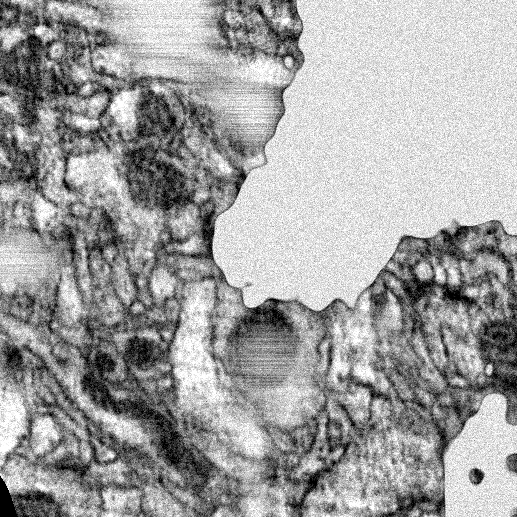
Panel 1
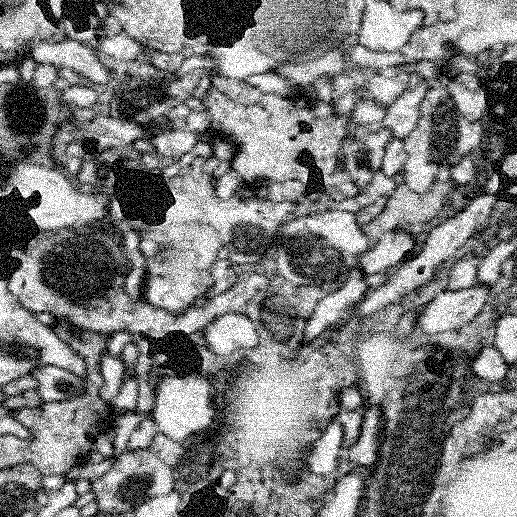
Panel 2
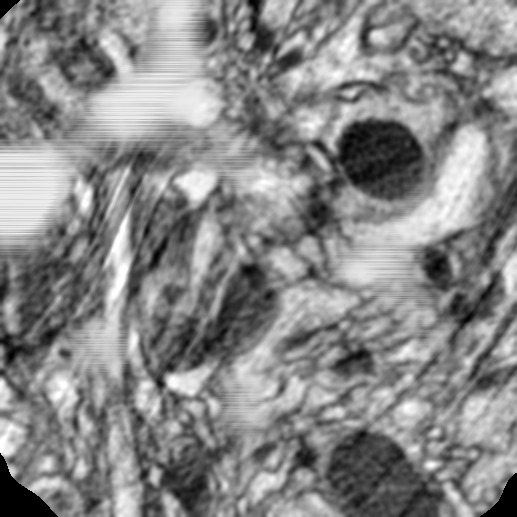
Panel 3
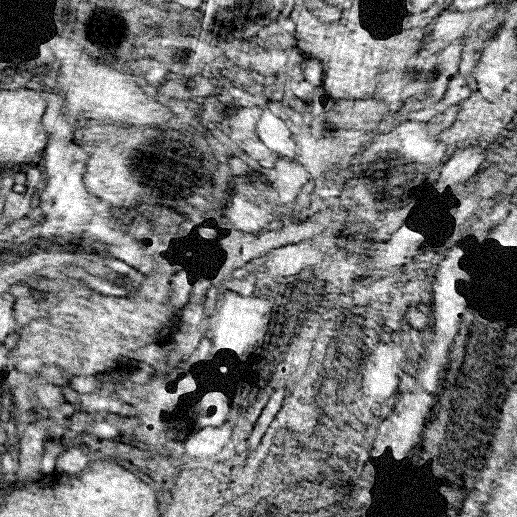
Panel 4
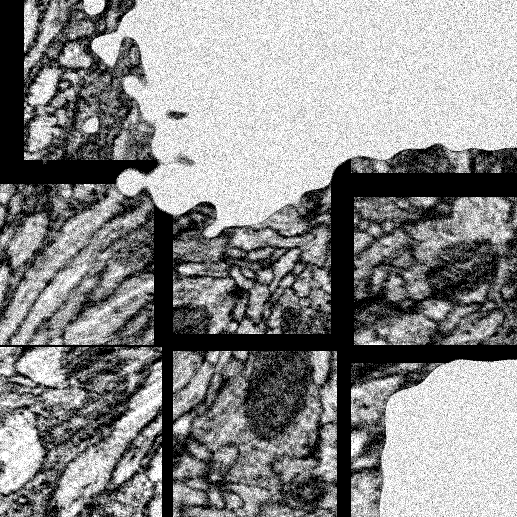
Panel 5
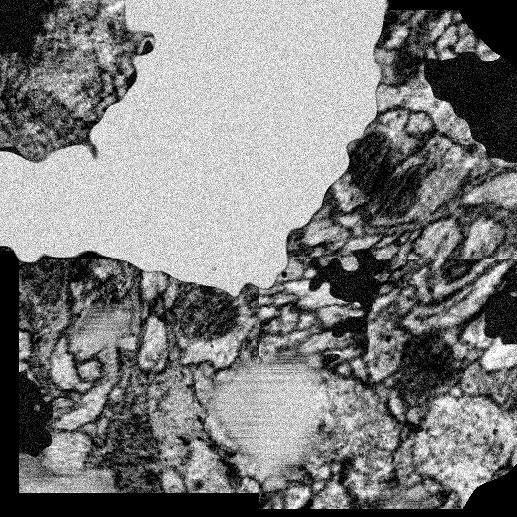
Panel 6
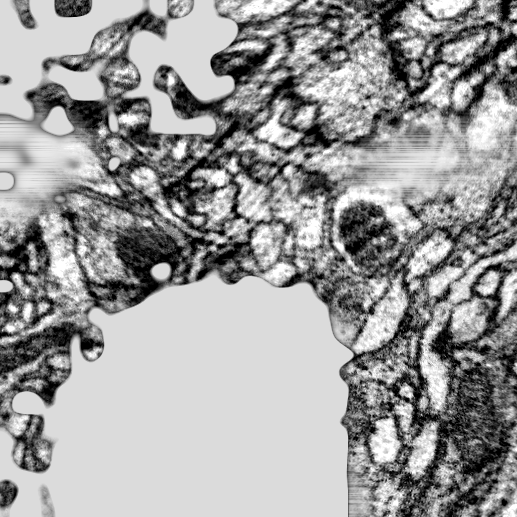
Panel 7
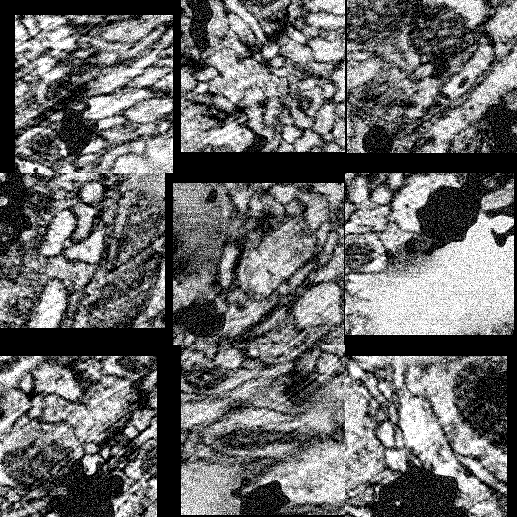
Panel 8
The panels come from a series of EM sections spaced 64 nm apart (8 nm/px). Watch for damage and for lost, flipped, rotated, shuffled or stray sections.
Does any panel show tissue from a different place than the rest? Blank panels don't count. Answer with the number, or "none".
none

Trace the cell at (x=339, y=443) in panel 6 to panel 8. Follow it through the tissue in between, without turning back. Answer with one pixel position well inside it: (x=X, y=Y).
(x=236, y=75)

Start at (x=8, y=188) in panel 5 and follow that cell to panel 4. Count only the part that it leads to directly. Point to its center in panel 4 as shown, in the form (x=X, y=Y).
(x=473, y=49)

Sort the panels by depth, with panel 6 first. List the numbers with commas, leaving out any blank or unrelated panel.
6, 7, 4, 2, 8, 3, 1, 5

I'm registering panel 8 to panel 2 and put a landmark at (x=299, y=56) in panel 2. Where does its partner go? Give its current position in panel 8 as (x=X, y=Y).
(x=254, y=2)

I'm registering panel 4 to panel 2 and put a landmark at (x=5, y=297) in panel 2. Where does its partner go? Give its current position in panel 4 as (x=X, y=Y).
(x=81, y=192)

